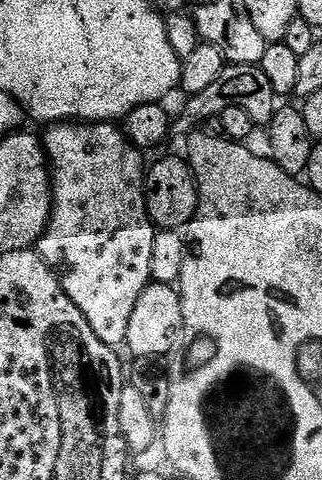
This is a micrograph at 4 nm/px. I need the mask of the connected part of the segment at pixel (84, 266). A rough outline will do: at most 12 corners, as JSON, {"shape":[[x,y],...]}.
{"shape":[[54,123],[36,252],[105,345],[151,284],[143,154]]}

